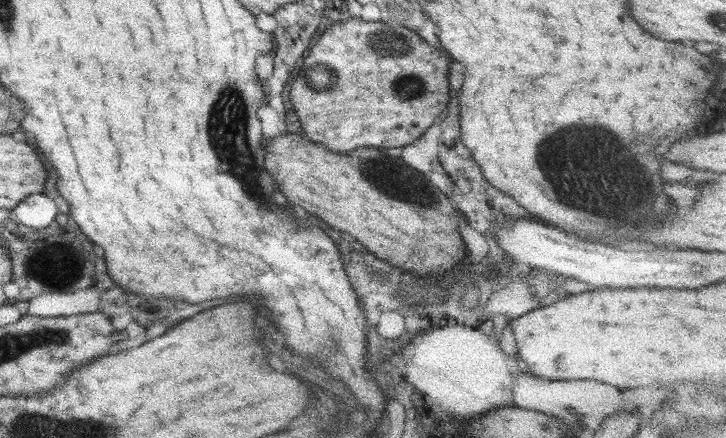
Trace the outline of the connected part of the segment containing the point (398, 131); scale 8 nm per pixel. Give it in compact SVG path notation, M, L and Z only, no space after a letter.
M345 16L343 20L337 21L333 24L326 23L325 30L322 35L319 37L317 42L311 47L307 55L307 78L305 82L311 86L311 80L313 80L313 86L311 88L315 94L321 94L319 96L319 104L313 106L313 110L319 114L319 120L311 120L309 114L307 114L307 120L299 120L301 122L301 128L305 132L305 136L311 140L311 142L319 142L323 146L327 146L329 150L335 150L341 154L351 152L355 146L373 146L373 148L399 148L404 147L406 144L409 144L411 140L421 136L423 132L427 131L427 126L433 124L433 120L437 120L435 116L441 116L441 110L443 112L448 106L449 100L449 91L448 91L448 70L449 70L449 59L445 57L445 53L431 47L430 44L425 43L421 37L416 33L403 27L401 24L389 24L384 19L381 19L377 22L367 22L359 17L350 17Z

